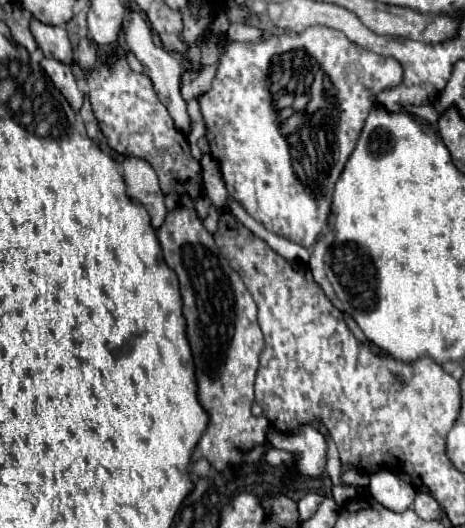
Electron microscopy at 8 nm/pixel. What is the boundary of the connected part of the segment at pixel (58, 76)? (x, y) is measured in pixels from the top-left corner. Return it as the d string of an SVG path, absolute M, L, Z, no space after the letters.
M42 59L40 65L48 73L52 83L60 89L60 93L66 97L70 107L74 107L74 111L78 111L83 105L84 96L78 91L77 80L72 69L60 61L54 61L54 59Z

